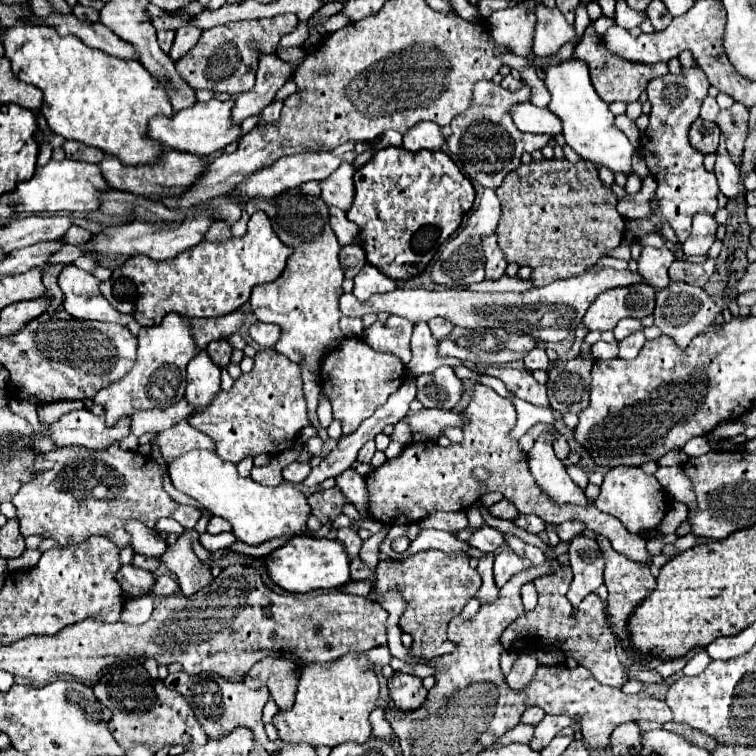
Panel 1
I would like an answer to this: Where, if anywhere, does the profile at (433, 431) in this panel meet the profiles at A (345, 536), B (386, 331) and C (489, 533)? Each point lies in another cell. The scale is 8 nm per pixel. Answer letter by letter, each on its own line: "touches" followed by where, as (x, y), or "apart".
A: apart
B: apart
C: apart

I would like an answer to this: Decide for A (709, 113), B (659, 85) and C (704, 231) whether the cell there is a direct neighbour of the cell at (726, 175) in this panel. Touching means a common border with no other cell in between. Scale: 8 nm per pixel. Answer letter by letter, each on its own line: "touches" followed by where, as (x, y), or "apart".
A: apart
B: touches (717, 181)
C: apart

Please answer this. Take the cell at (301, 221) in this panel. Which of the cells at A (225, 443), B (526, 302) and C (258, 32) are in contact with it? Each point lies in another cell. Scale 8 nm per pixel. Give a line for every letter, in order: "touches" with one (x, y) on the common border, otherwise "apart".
A: touches (285, 356)
B: touches (338, 304)
C: apart

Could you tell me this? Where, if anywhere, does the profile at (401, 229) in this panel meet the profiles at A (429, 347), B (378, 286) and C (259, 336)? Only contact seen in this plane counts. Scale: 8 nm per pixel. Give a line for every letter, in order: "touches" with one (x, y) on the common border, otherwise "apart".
A: apart
B: touches (380, 271)
C: apart

